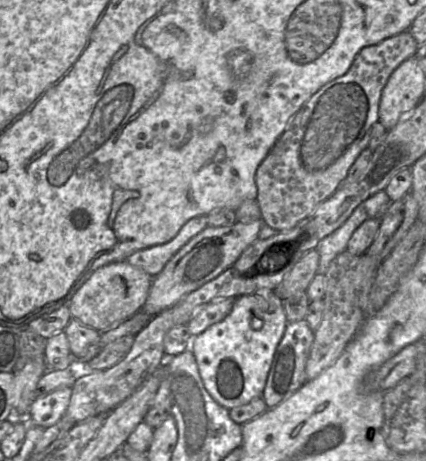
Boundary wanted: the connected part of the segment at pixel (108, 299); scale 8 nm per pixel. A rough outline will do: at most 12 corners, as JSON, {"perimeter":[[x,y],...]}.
{"perimeter":[[126,261],[96,269],[64,305],[103,332],[144,305],[153,277]]}

